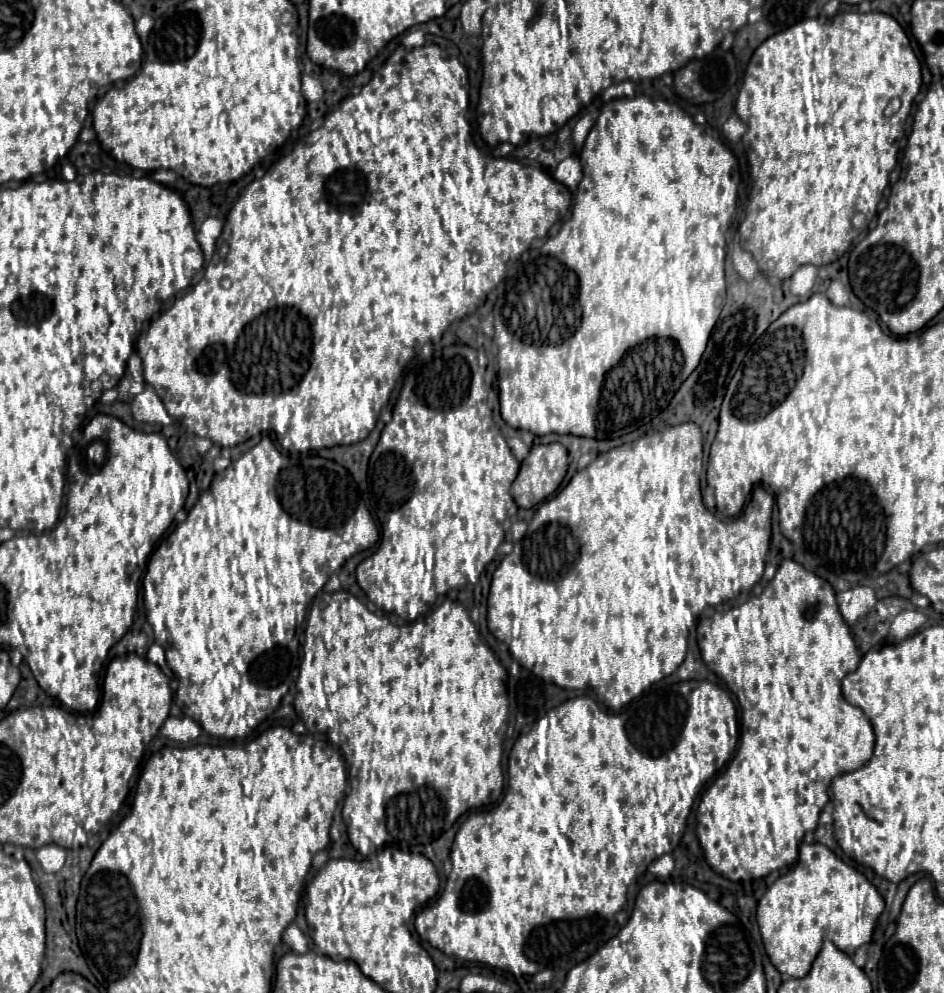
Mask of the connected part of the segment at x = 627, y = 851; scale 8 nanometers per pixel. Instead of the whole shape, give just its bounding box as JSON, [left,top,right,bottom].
[414,677,739,977]

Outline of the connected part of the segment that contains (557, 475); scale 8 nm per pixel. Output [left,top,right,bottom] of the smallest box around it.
[512,443,568,509]

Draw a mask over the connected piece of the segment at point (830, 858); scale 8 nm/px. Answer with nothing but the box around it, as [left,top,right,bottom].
[756,843,884,977]

